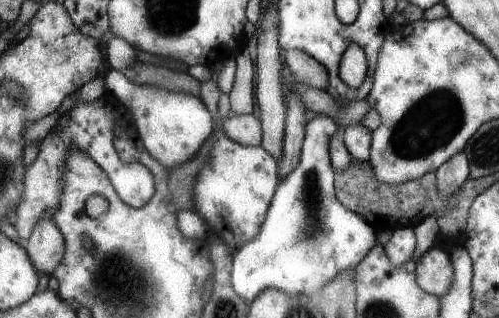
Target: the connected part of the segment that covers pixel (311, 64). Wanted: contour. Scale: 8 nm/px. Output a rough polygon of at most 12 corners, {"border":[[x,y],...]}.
{"border":[[291,49],[287,64],[297,81],[327,91],[327,69]]}

